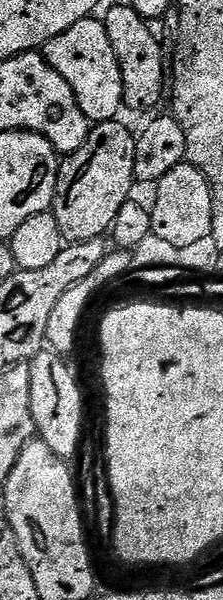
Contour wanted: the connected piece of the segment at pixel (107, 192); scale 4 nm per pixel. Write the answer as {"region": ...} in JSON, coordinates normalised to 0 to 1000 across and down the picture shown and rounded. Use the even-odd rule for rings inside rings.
{"region":[[[520,197],[422,208],[399,230],[381,230],[381,243],[265,275],[238,352],[300,407],[475,395],[543,343],[592,332],[587,312],[614,307],[601,290],[610,228],[543,202]]]}

